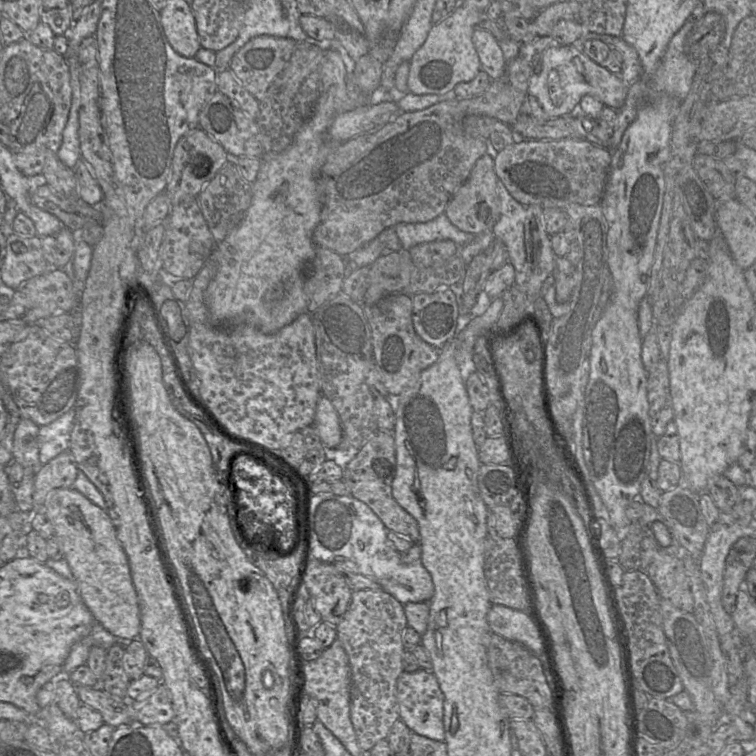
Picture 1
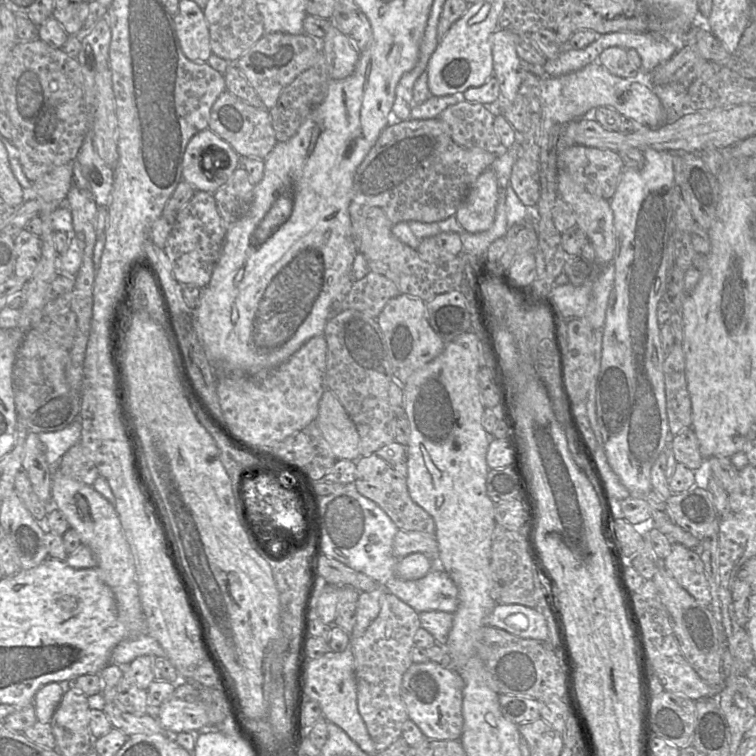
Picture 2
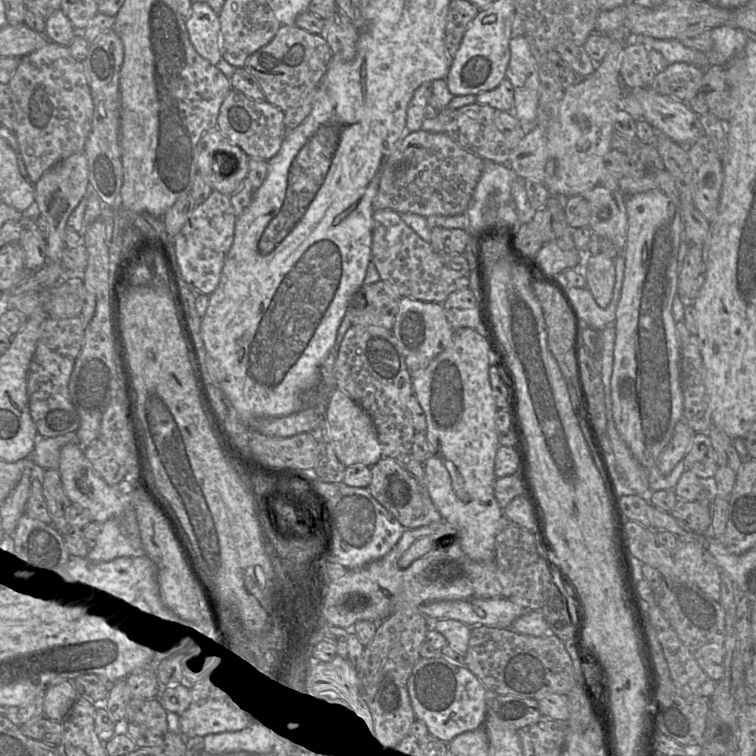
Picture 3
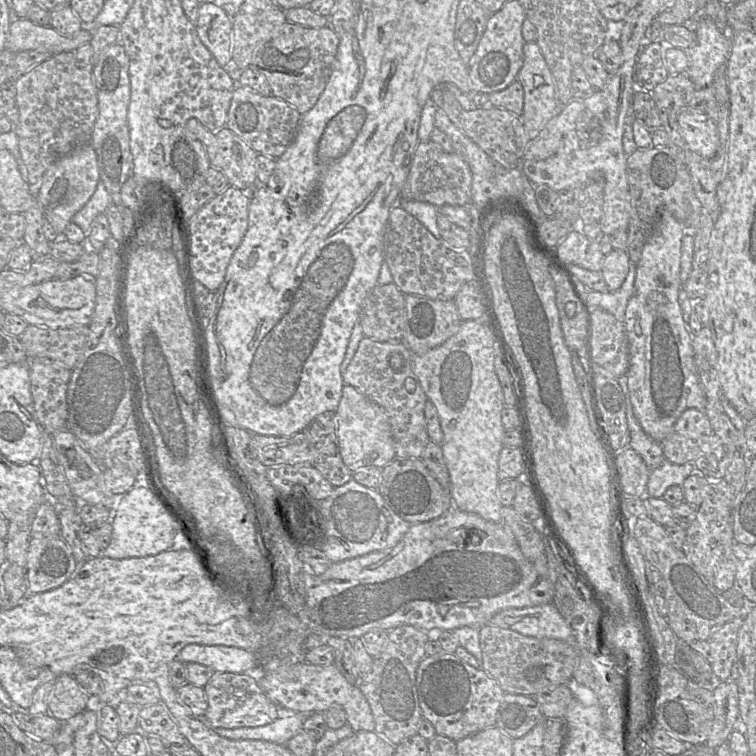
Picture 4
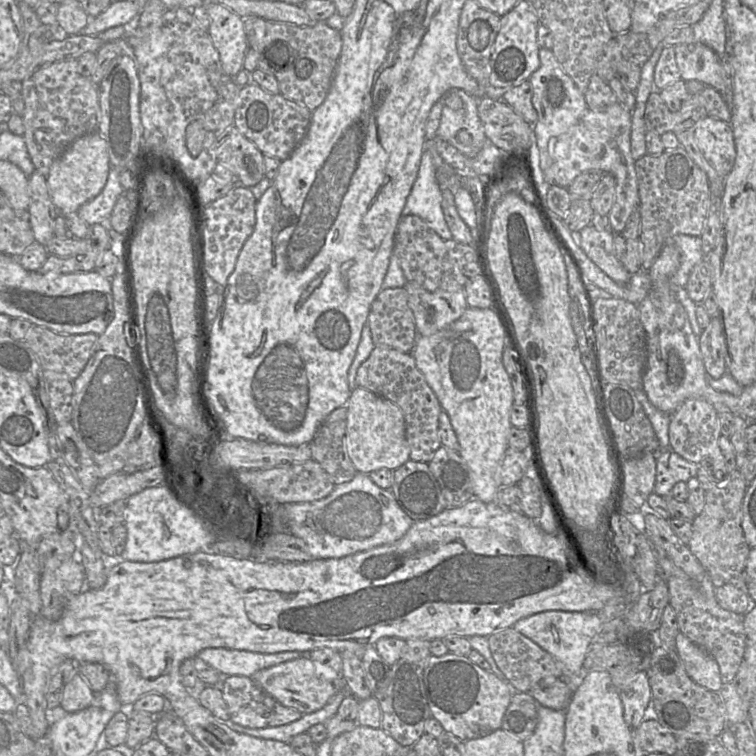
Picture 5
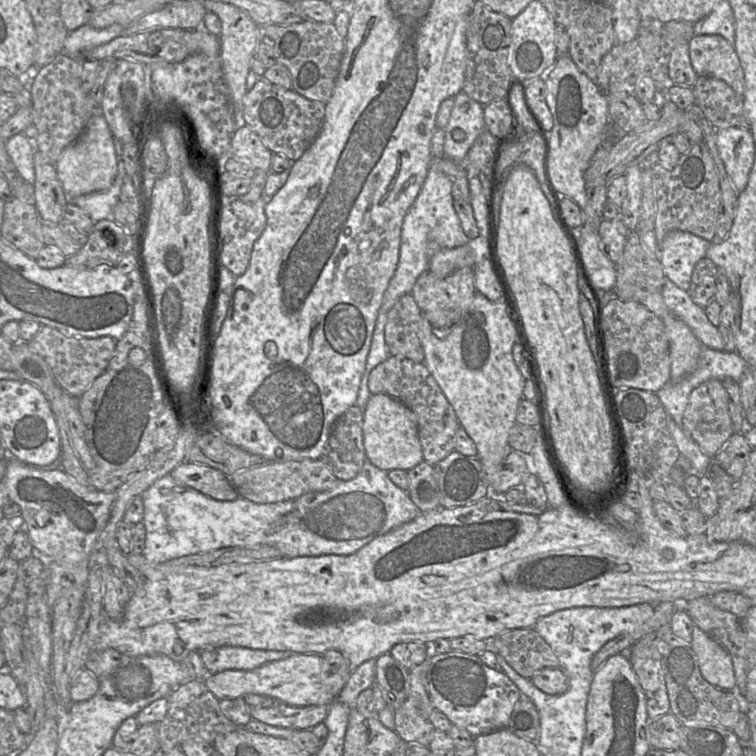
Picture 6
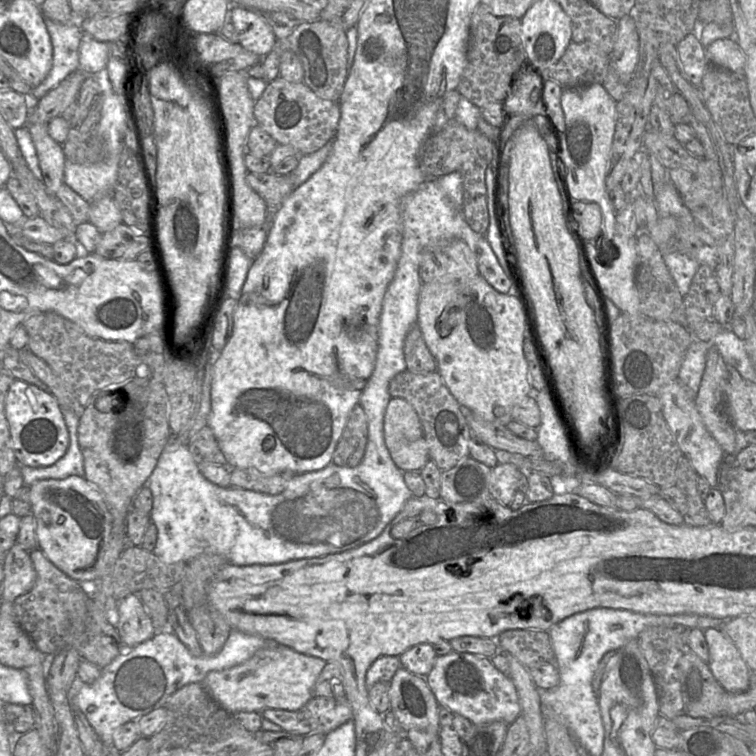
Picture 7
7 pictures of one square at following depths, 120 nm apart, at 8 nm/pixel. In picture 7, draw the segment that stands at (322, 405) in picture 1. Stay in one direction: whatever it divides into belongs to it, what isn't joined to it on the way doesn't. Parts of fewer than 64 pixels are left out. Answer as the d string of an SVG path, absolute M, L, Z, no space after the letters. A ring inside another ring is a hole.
M392 397L384 415L384 440L395 465L402 472L418 471L430 459L421 422L406 400Z

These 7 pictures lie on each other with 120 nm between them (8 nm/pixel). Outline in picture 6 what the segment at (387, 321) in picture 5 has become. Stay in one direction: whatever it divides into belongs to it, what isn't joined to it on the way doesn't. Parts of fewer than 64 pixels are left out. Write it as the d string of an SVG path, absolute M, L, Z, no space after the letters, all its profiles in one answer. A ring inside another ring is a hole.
M411 294L400 297L387 314L384 337L392 356L424 364L424 351L418 338L421 310Z

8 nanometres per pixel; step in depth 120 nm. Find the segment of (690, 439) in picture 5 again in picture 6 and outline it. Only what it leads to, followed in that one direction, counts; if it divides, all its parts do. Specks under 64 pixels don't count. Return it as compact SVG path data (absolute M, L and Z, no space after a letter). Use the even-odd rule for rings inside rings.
M717 379L708 380L696 387L682 417L681 427L699 445L701 450L713 458L735 433L728 410L728 395L724 383Z

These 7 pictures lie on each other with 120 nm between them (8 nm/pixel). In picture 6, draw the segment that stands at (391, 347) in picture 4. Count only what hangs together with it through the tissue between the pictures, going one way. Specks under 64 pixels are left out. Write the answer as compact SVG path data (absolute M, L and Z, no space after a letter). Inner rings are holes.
M390 356L371 371L368 388L372 395L385 394L398 400L416 415L418 437L425 462L435 465L455 450L455 435L461 426L453 407L425 364Z

